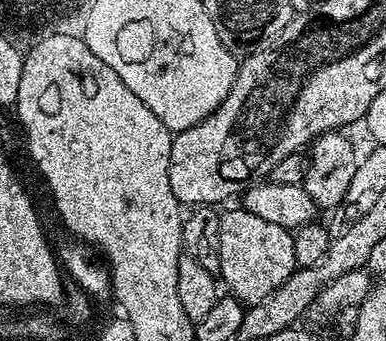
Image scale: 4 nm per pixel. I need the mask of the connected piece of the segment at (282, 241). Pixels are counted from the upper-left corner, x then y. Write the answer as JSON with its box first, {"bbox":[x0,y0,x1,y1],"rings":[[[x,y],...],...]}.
{"bbox":[219,208,298,302],"rings":[[[243,208],[224,211],[219,224],[219,268],[219,278],[224,289],[226,286],[229,289],[226,291],[238,302],[262,302],[298,269],[292,233],[279,228],[279,224],[270,224]]]}

